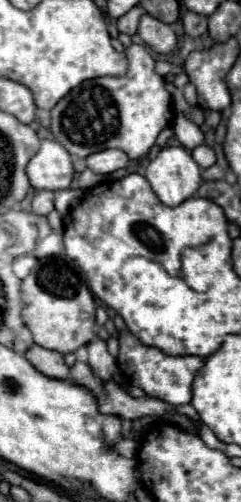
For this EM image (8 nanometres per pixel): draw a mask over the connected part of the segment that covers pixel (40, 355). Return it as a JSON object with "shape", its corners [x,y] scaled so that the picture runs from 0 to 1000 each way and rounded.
{"shape":[[[124,687],[100,703],[100,711],[183,747],[199,751],[232,751],[232,755],[274,755],[282,751],[282,731],[266,723],[266,711],[257,703],[232,703],[232,699],[207,699],[207,695],[183,695],[166,687]]]}

